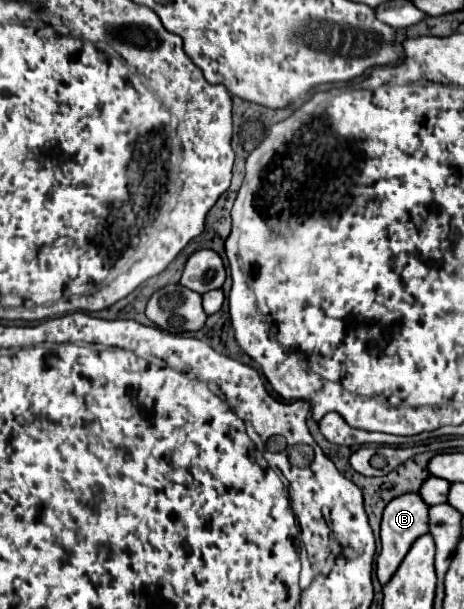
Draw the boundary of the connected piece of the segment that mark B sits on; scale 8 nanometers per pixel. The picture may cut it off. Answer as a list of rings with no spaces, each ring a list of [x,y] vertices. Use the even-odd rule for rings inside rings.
[[[418,492],[412,494],[402,494],[398,498],[394,498],[386,508],[384,508],[382,515],[382,552],[376,560],[376,576],[380,580],[380,584],[388,584],[390,578],[394,576],[394,572],[398,570],[398,566],[402,564],[406,552],[410,550],[412,542],[428,532],[428,510],[430,506],[420,498]]]

